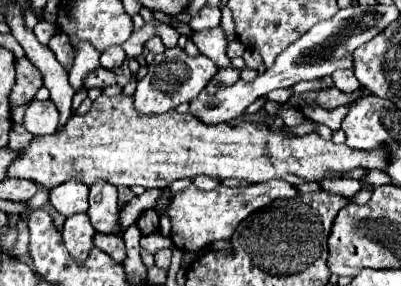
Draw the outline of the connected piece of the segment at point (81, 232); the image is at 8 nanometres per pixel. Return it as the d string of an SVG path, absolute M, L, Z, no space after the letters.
M74 214L70 218L66 218L64 222L64 230L62 230L62 240L70 252L70 256L78 262L84 264L84 260L88 258L90 250L92 250L92 236L96 234L94 226L90 224L86 214Z

